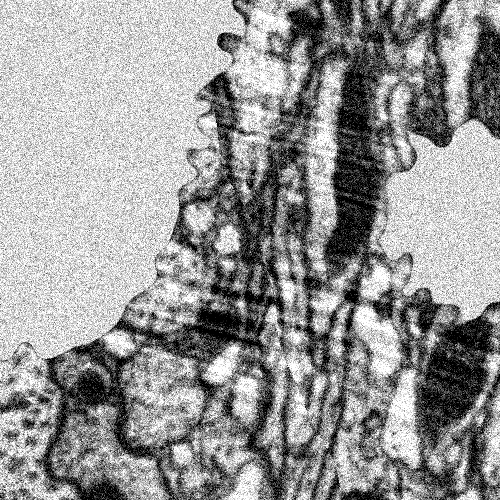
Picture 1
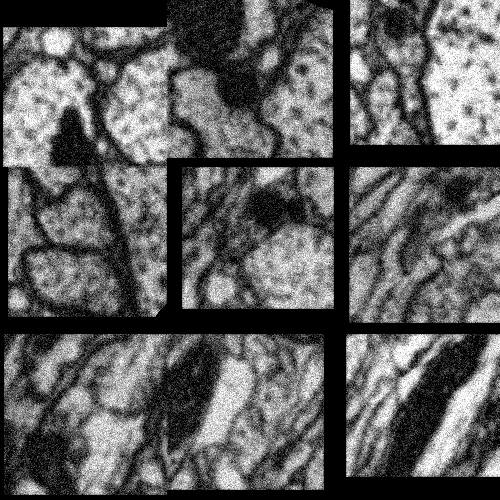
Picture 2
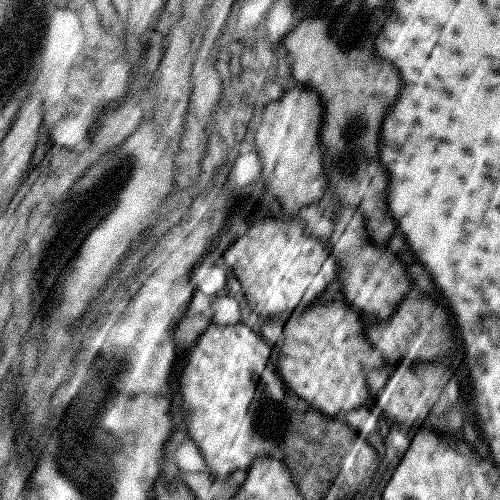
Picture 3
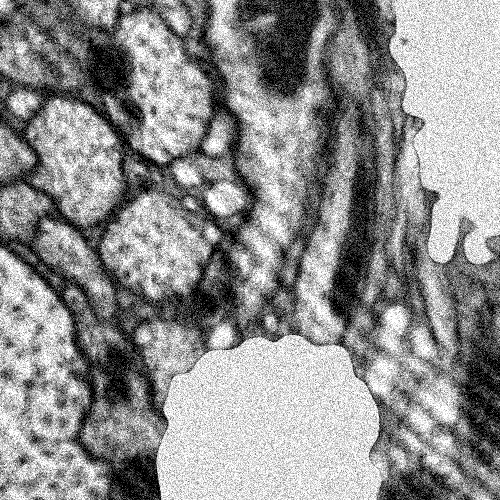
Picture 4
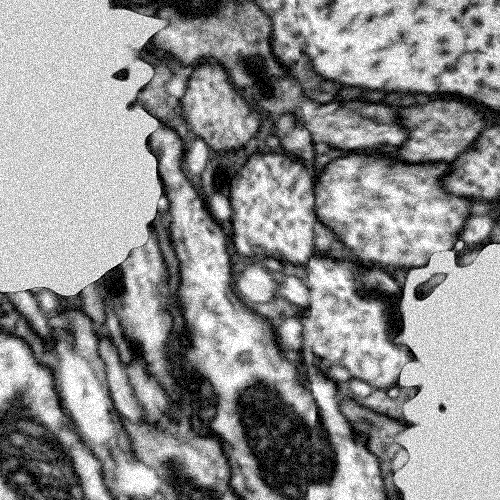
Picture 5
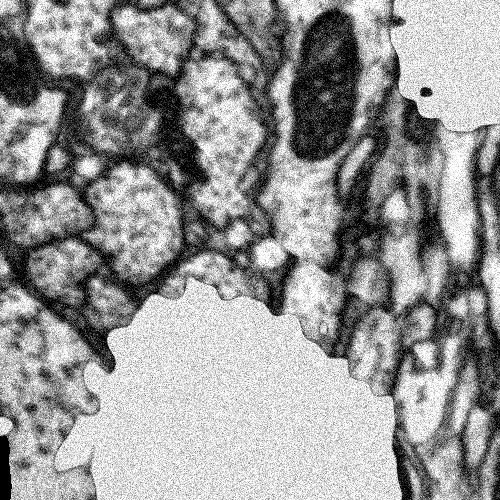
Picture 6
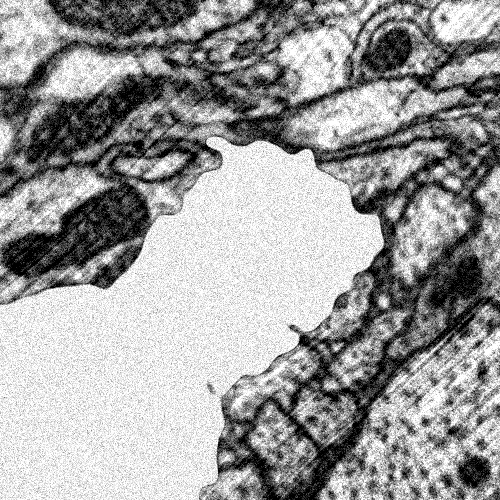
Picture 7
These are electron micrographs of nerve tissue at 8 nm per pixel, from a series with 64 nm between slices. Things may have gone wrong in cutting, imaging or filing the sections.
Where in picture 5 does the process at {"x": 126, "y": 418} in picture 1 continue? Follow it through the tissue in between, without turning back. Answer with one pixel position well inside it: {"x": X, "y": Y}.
{"x": 217, "y": 112}

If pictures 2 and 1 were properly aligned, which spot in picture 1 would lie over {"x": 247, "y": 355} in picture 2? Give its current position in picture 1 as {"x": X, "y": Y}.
{"x": 394, "y": 462}

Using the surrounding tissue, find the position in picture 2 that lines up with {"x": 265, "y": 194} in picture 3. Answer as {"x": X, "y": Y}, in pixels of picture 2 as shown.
{"x": 297, "y": 191}

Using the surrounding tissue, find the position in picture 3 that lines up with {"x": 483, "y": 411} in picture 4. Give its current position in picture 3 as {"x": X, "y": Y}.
{"x": 29, "y": 12}

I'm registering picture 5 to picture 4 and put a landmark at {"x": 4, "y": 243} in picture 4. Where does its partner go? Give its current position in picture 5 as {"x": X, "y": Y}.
{"x": 435, "y": 98}

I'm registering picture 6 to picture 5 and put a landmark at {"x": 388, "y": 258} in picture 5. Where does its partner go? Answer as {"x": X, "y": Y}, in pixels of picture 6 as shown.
{"x": 161, "y": 186}

